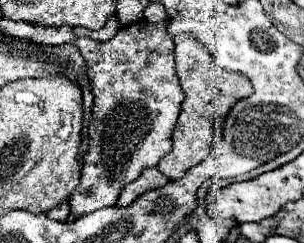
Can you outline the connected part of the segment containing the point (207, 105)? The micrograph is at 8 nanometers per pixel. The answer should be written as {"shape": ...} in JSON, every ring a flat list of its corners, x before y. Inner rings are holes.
{"shape":[[178,34,178,40,174,40,176,44,176,50,174,50,174,56,176,56,176,70,178,70,178,78,180,78,180,84,184,88,184,102,182,102,182,110,180,110,180,116,178,116,178,124,172,132,172,152,168,152,158,168,146,168,134,182,130,182,120,198,118,198,118,204,120,206,128,206,130,202,134,202,136,196,152,190,152,188,160,188,170,180,176,180,180,178,188,168,196,166,198,162,202,162,208,154,210,154,210,148,212,148,212,140,216,136,216,130,220,128,222,120,228,116,228,112,232,110,232,106,242,100,242,98,248,98,252,94,252,82,244,76,244,74,236,74,236,72,226,72,222,68,218,68,214,64,214,60,210,58,208,50,204,48,202,42,198,42,192,34]]}

